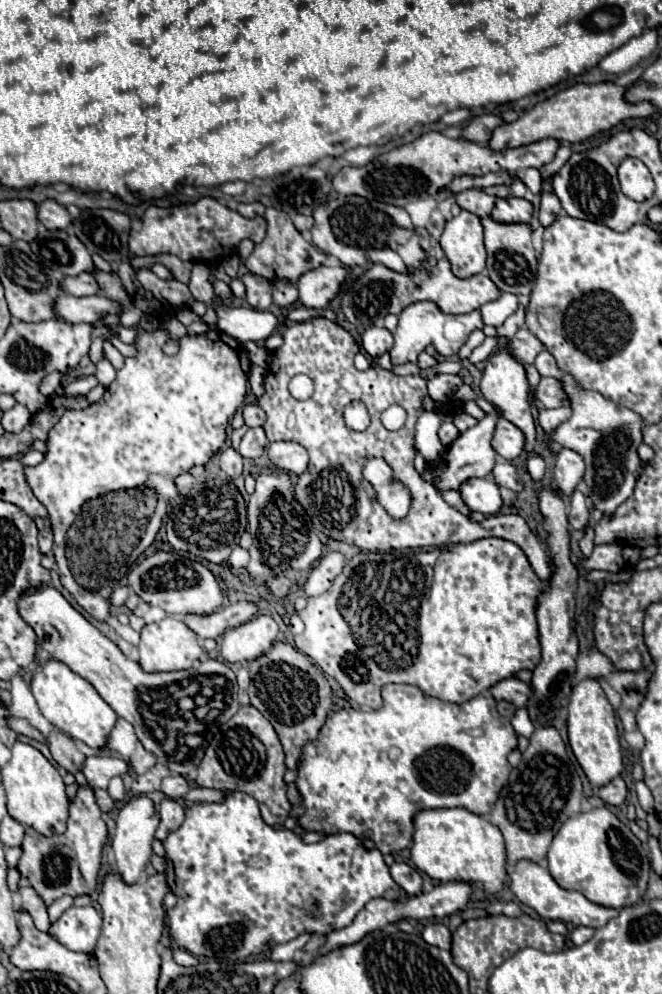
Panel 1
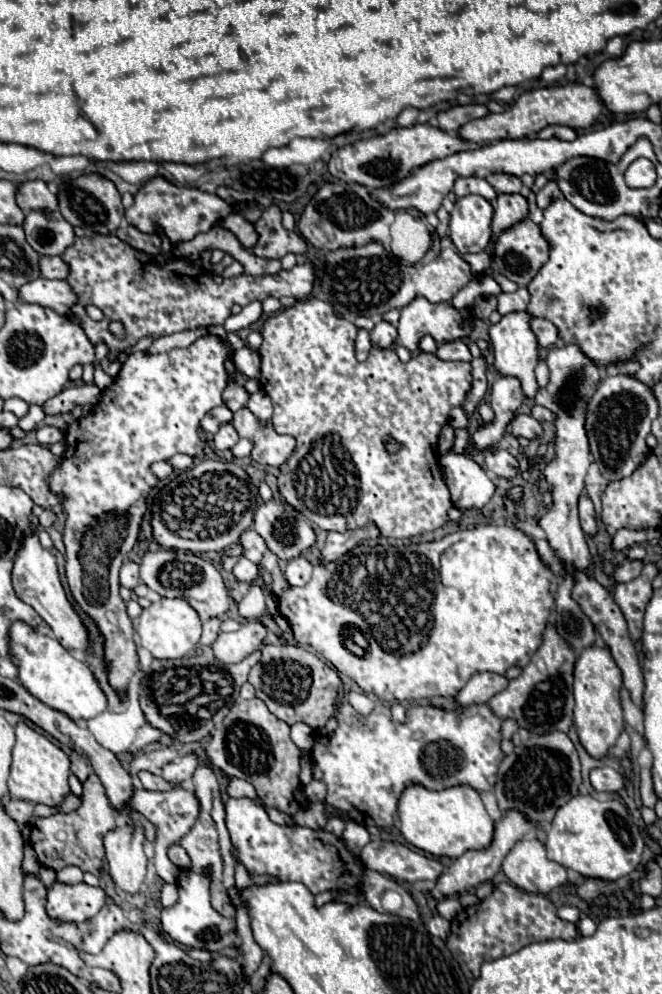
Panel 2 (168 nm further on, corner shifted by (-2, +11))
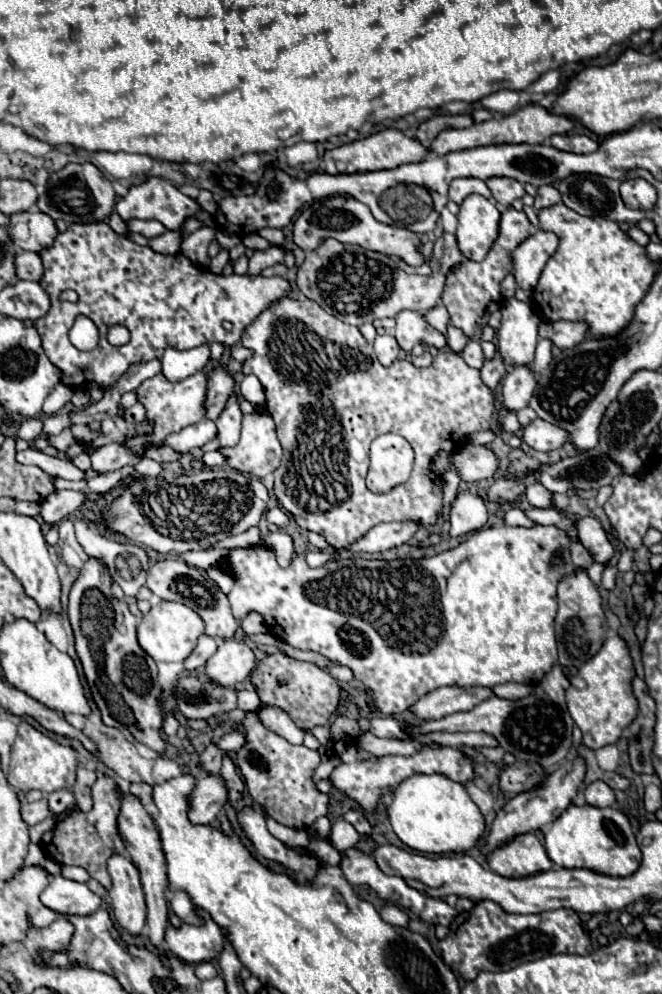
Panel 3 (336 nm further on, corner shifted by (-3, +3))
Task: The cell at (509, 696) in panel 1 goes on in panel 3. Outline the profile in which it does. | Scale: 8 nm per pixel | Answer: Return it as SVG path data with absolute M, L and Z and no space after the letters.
M439 687L415 701L409 711L417 719L441 719L451 713L471 711L475 705L489 697L493 697L493 693L485 687Z

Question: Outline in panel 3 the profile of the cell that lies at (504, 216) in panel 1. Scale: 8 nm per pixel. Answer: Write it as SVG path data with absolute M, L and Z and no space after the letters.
M507 209L501 215L499 237L493 243L493 247L487 253L487 257L481 263L463 261L463 263L455 265L447 273L447 281L445 281L445 289L441 293L441 301L443 301L443 305L447 307L447 311L451 315L451 325L461 329L469 339L479 341L481 339L481 331L483 331L483 327L489 321L489 315L493 311L501 309L499 283L503 281L505 275L511 273L511 249L515 249L515 245L523 243L529 235L531 235L531 223L529 223L527 215L523 211Z

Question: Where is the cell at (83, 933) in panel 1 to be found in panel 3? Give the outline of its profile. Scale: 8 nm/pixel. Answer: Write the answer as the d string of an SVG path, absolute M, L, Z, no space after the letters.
M57 875L51 877L47 889L41 893L41 903L63 915L91 915L101 907L101 897L85 883Z

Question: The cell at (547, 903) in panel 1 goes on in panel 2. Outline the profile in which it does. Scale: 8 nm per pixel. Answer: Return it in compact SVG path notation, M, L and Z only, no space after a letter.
M536 837L518 841L504 857L502 871L516 887L540 895L548 895L570 881L566 869L546 857L544 845Z

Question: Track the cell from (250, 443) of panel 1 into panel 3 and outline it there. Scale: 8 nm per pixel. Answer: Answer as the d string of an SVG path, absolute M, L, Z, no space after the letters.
M213 451L213 453L203 453L203 457L199 461L205 467L221 467L225 463L225 457L219 451Z

